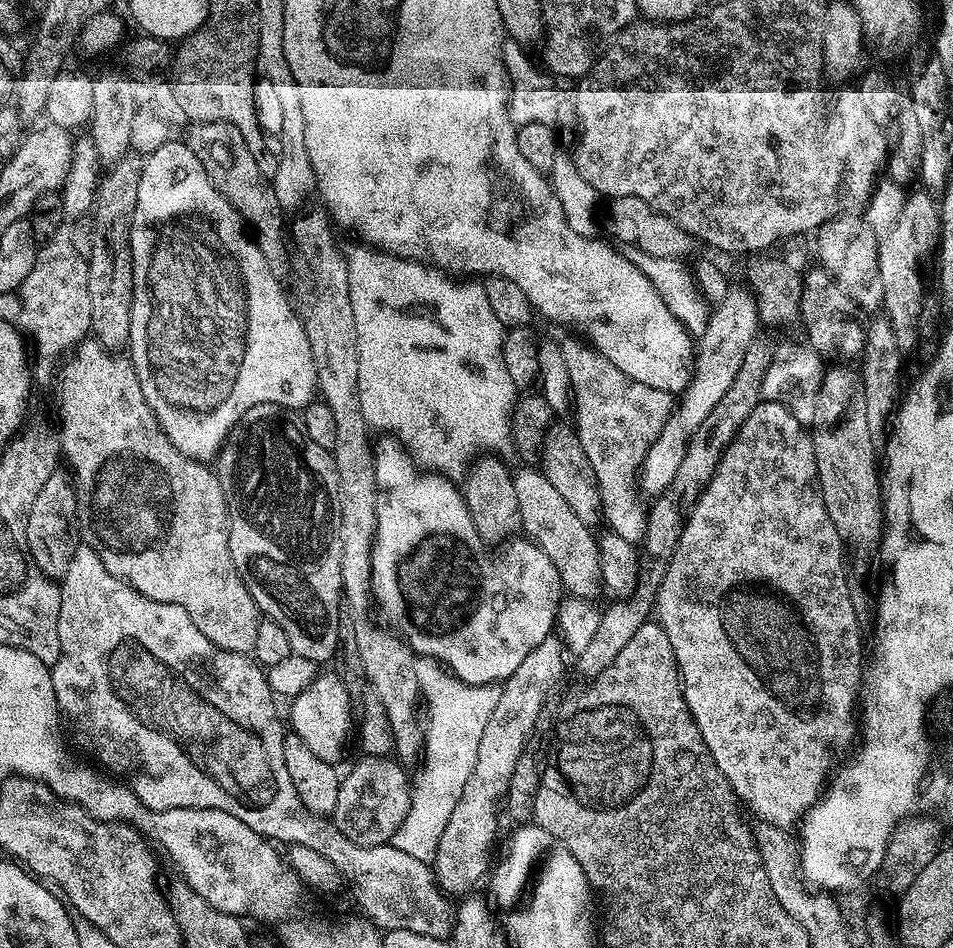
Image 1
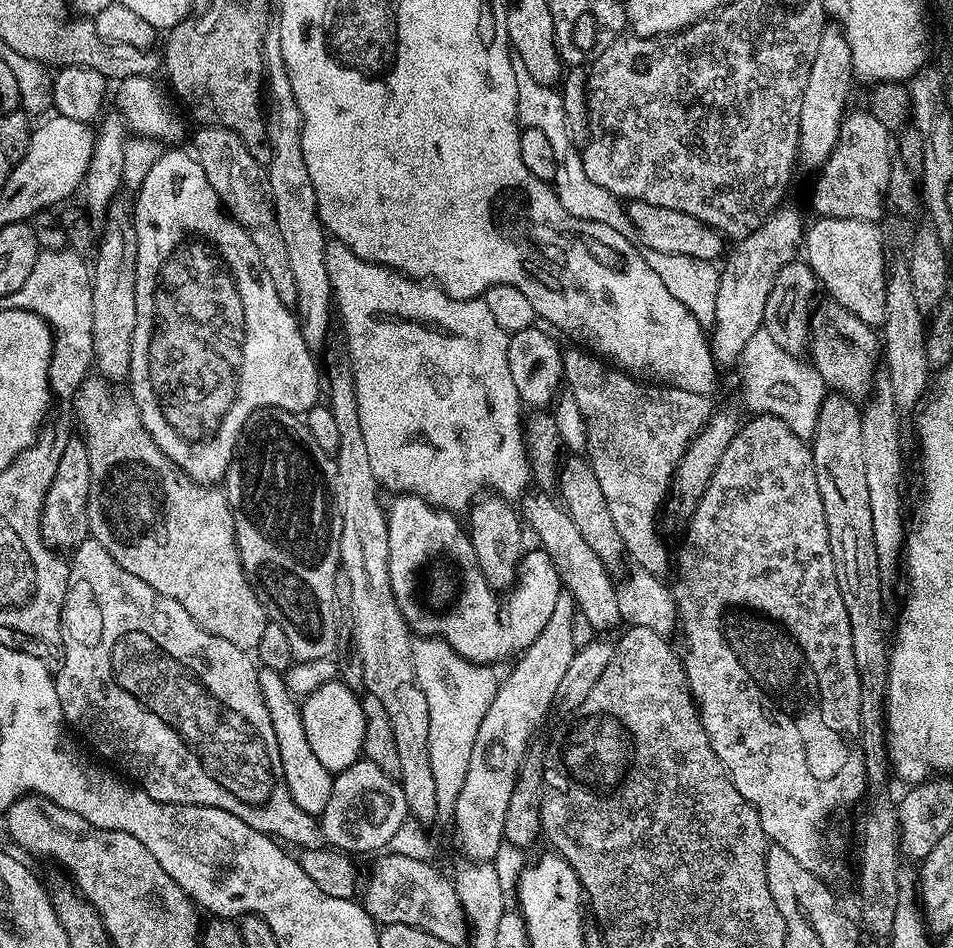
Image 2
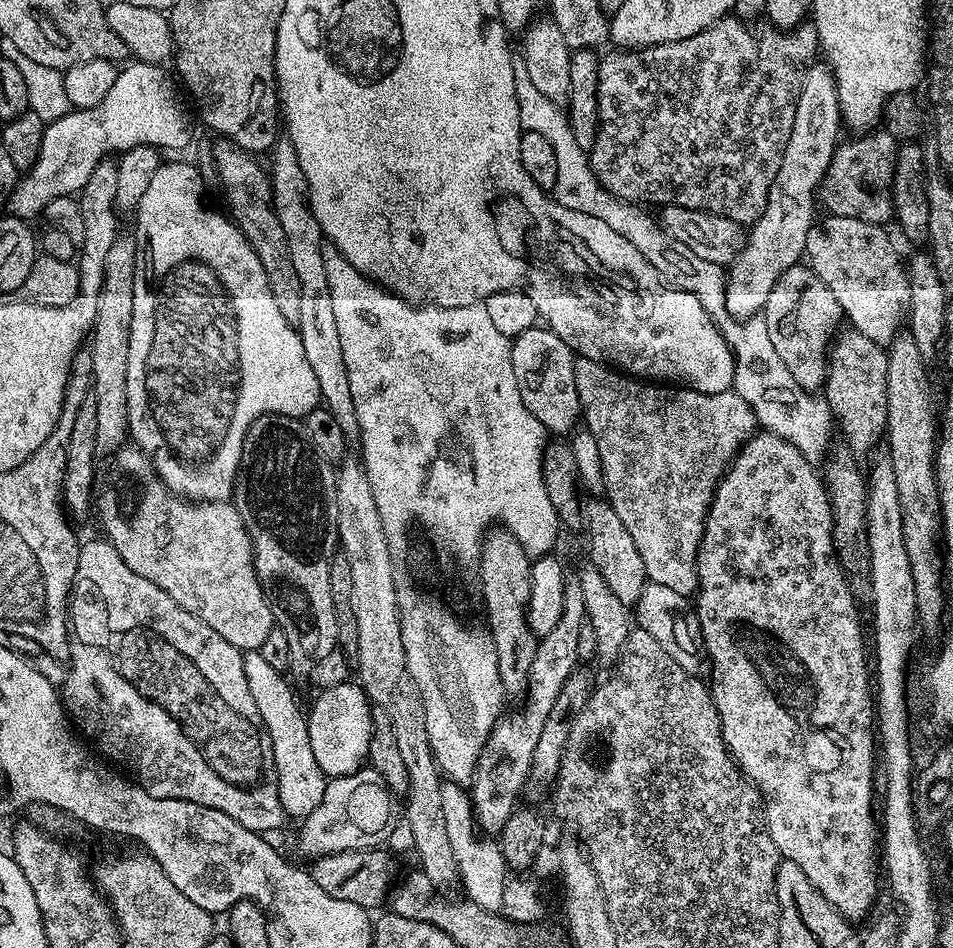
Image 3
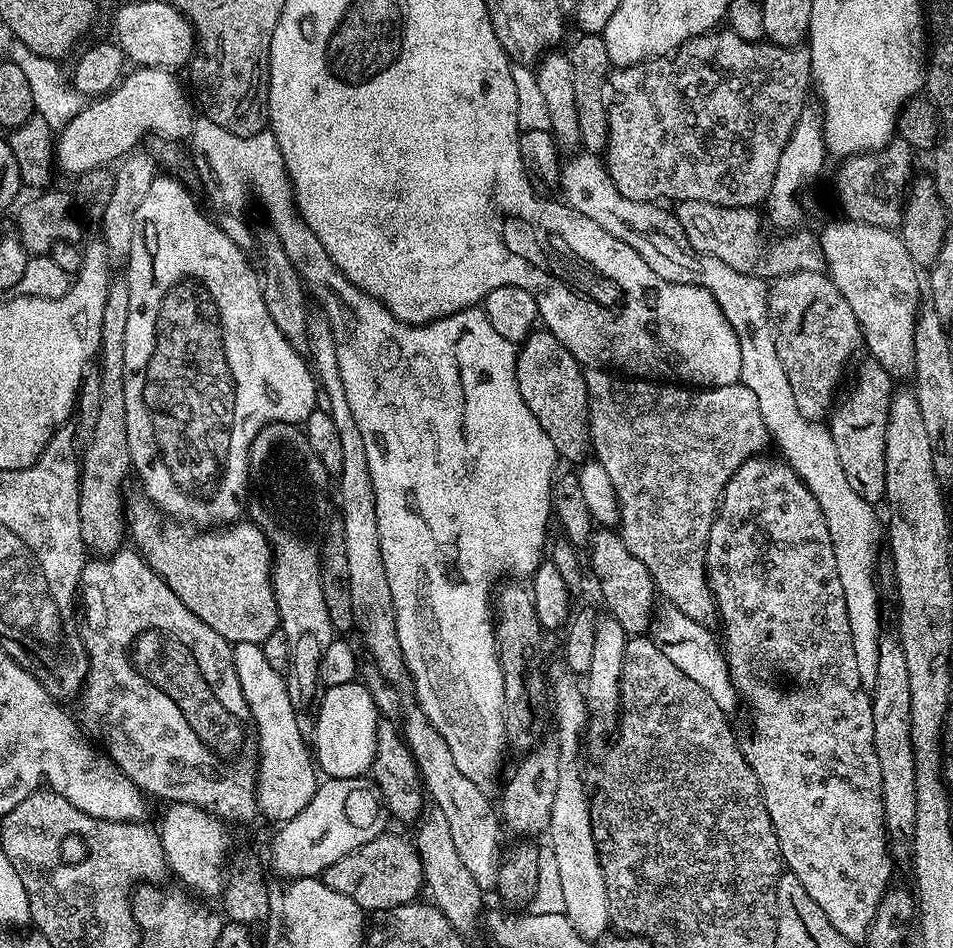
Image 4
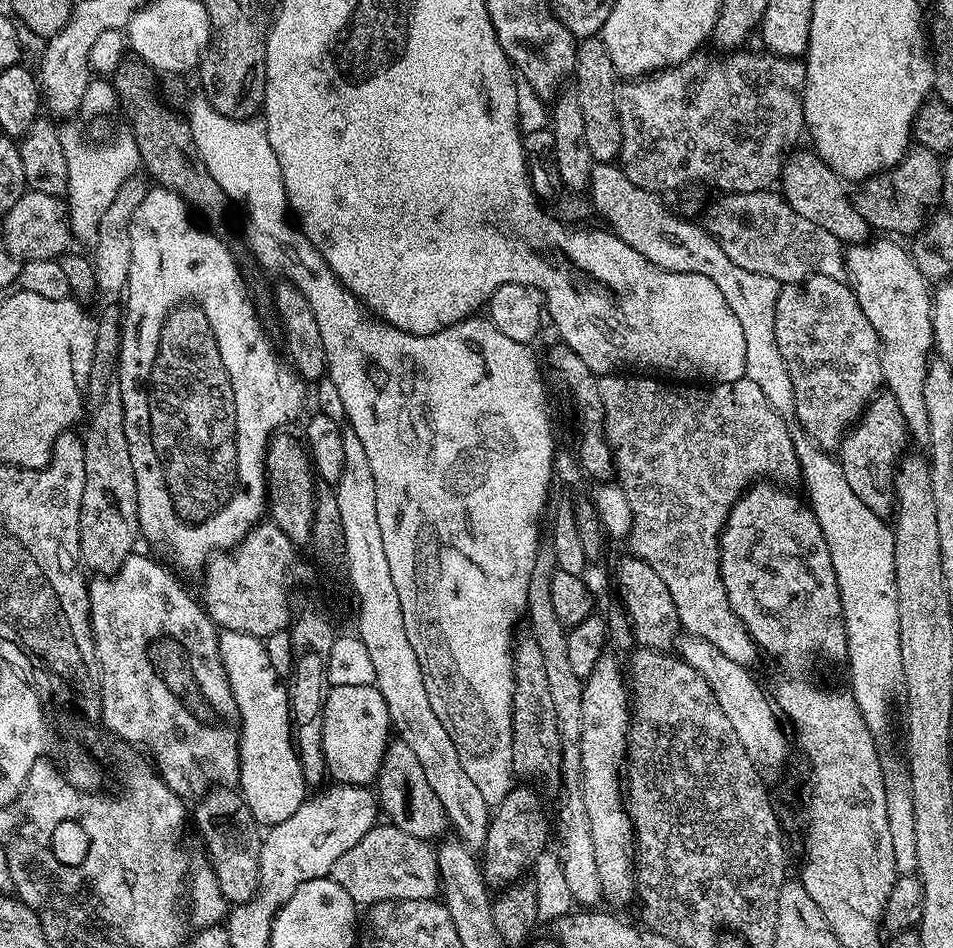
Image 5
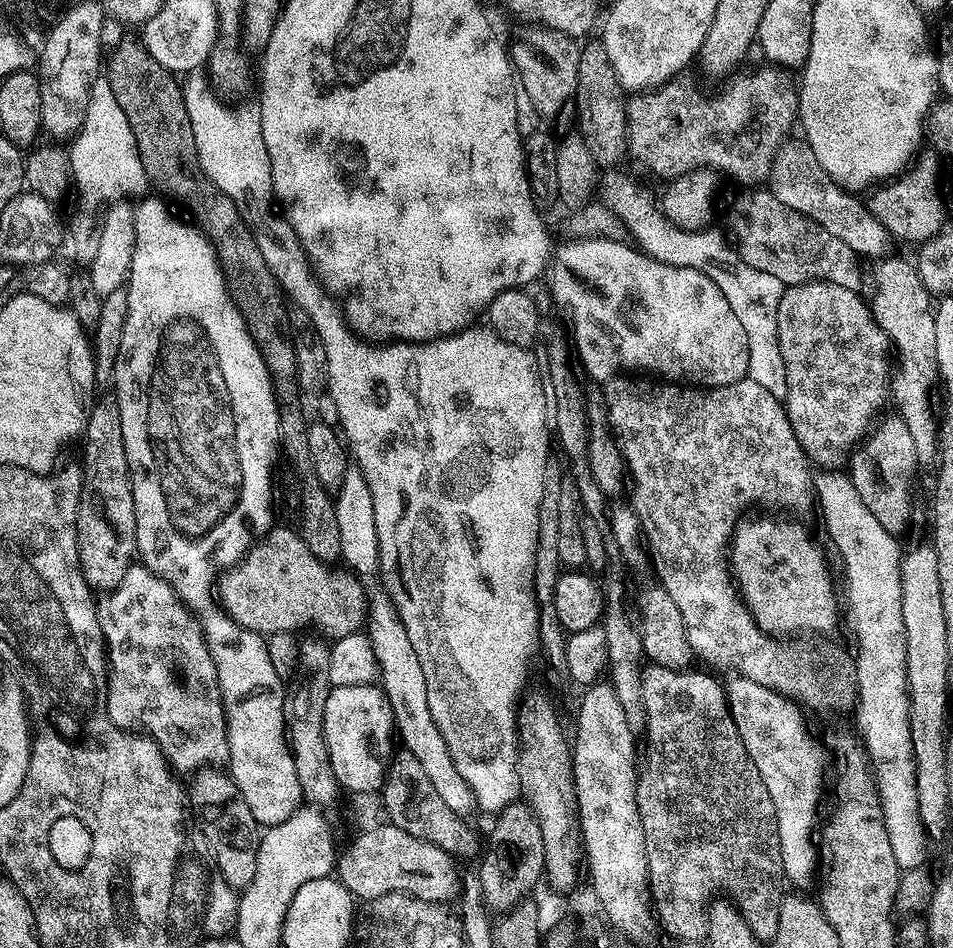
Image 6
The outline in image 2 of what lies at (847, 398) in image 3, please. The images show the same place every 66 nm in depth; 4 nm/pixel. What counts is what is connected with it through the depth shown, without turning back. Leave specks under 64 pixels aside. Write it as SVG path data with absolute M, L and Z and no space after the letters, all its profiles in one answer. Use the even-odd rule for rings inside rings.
M831 298L822 300L812 309L811 363L815 365L825 385L833 393L843 393L856 402L863 401L872 391L873 376L876 375L882 360L881 337L873 325L862 322L862 318L850 314L846 306Z

